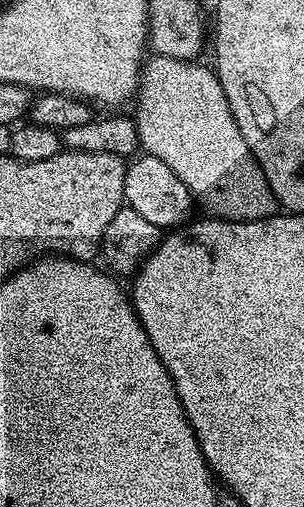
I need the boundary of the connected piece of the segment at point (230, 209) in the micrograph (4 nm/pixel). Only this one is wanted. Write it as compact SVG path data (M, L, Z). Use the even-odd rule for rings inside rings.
M160 54L143 63L140 88L134 99L139 149L168 165L174 176L186 184L205 215L230 222L270 218L278 210L276 197L242 132L238 132L238 120L230 112L215 69L199 64Z

